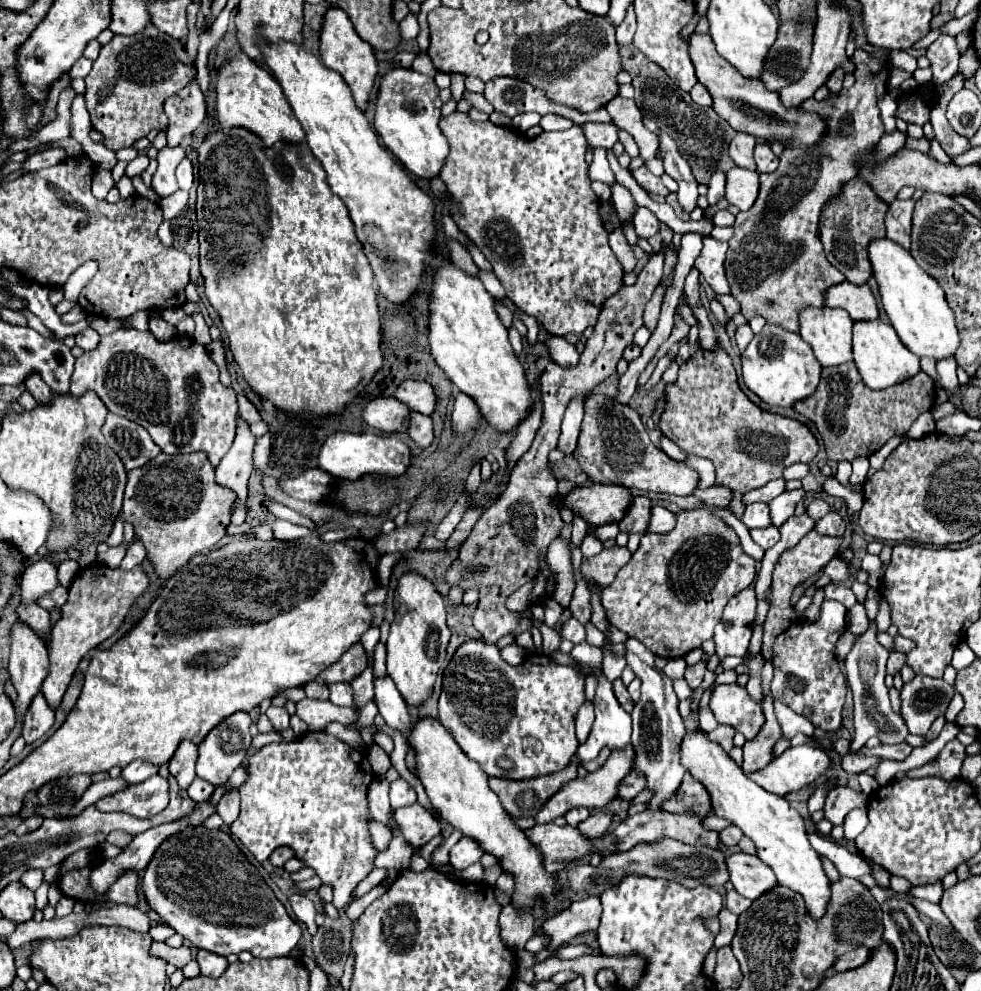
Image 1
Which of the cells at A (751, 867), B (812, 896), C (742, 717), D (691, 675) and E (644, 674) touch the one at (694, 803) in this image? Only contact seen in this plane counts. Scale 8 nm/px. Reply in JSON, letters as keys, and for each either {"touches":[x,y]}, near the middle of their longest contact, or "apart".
{"A":"apart","B":{"touches":[704,789]},"C":"apart","D":"apart","E":{"touches":[677,793]}}

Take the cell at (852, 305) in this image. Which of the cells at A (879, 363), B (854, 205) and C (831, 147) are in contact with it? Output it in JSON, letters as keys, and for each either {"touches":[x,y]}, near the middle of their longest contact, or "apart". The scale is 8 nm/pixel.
{"A":{"touches":[866,319]},"B":{"touches":[855,283]},"C":{"touches":[827,288]}}

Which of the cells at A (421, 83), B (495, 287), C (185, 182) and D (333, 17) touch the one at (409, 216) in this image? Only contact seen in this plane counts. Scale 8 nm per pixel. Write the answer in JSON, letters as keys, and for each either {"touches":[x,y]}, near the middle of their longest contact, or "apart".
{"A":{"touches":[382,142]},"B":"apart","C":"apart","D":{"touches":[343,80]}}

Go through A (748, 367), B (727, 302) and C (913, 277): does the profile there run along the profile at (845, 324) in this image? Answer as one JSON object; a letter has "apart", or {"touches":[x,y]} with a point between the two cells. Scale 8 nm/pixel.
{"A":{"touches":[811,348]},"B":"apart","C":"apart"}

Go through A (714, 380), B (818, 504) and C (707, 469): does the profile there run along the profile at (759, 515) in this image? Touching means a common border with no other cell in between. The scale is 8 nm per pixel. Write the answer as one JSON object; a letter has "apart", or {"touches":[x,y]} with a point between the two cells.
{"A":{"touches":[744,511]},"B":"apart","C":"apart"}

